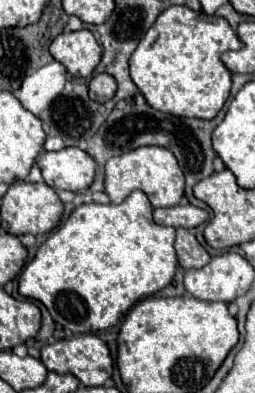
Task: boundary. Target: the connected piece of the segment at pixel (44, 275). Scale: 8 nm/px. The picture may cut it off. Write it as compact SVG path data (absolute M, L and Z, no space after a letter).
M135 190L121 204L81 204L65 224L49 234L39 246L37 256L23 268L19 276L19 294L43 302L55 324L65 330L69 328L79 334L107 330L115 326L135 302L159 292L173 280L177 272L173 242L175 228L153 222L153 206L141 190Z

